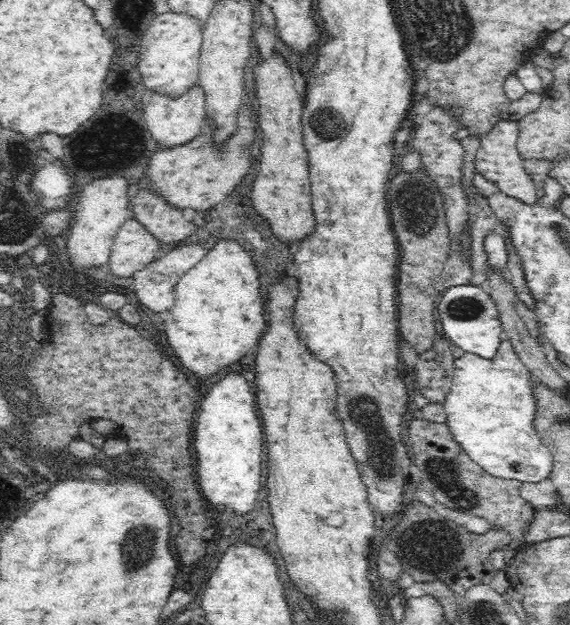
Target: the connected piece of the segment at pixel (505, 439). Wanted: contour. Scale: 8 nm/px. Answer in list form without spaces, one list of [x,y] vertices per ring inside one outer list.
[[[510,340],[499,343],[492,359],[484,359],[468,352],[454,359],[450,393],[444,399],[443,408],[447,415],[445,424],[450,429],[453,439],[462,446],[473,462],[484,468],[491,476],[526,483],[537,483],[549,477],[553,456],[539,439],[534,428],[537,410],[534,381],[518,358]]]

